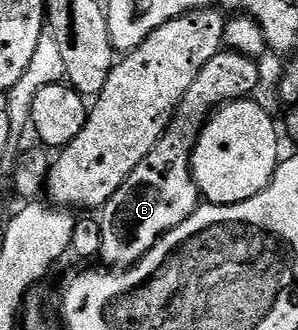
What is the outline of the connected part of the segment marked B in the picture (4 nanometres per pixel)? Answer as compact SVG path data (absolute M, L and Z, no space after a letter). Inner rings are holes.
M221 50L196 73L196 81L178 102L174 120L156 141L156 149L128 173L124 185L100 209L101 262L110 269L133 267L152 249L158 238L185 221L200 205L200 192L190 168L190 154L210 116L224 103L250 99L262 79L259 60L235 51Z

